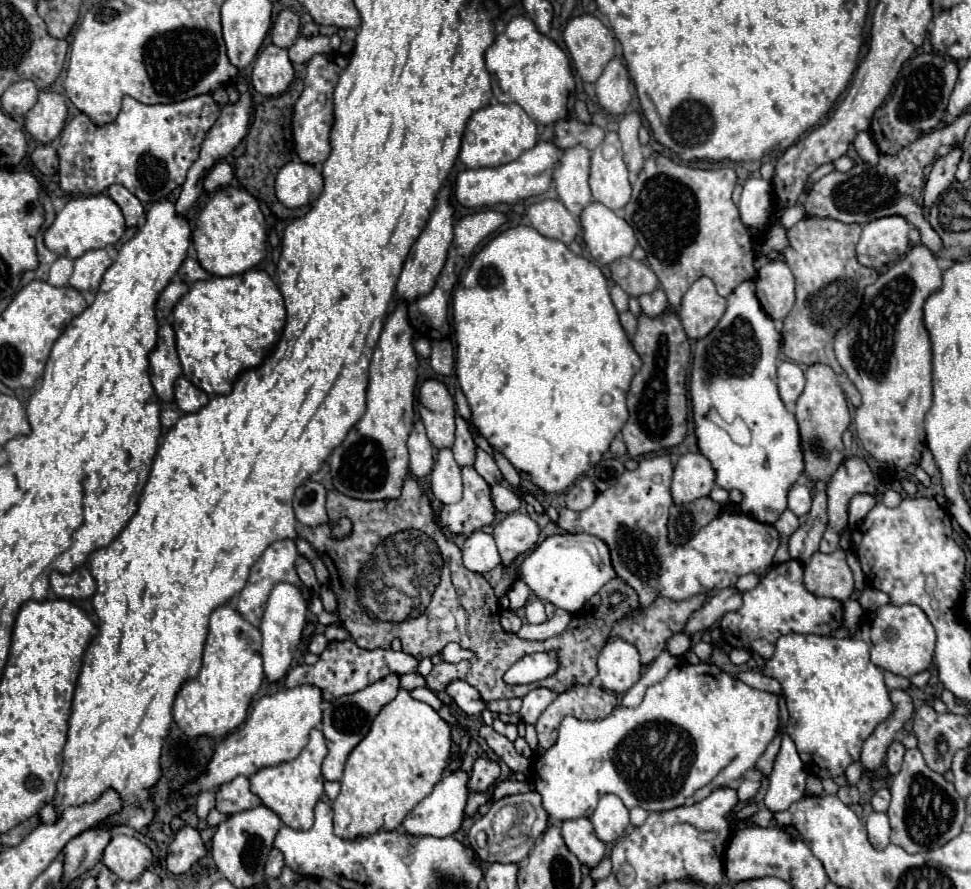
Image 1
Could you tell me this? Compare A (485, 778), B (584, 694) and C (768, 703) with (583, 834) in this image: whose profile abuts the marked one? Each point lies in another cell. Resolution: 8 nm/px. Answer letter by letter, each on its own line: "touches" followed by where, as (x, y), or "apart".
A: apart
B: apart
C: touches (576, 817)

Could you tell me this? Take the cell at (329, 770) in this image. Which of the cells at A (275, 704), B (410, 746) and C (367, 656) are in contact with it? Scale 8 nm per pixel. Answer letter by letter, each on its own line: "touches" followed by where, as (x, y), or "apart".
A: touches (322, 713)
B: touches (367, 733)
C: touches (364, 688)

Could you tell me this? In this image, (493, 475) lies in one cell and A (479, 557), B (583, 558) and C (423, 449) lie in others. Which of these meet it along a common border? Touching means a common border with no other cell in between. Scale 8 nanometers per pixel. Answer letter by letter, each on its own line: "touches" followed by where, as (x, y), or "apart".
A: apart
B: apart
C: apart

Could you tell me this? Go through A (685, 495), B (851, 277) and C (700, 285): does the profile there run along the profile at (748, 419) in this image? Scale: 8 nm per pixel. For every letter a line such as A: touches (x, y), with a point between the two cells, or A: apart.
A: touches (710, 463)
B: touches (781, 343)
C: touches (716, 324)

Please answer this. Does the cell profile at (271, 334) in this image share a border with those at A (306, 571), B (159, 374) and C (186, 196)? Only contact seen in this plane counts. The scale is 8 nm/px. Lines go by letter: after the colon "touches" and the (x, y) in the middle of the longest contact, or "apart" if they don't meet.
A: apart
B: touches (176, 348)
C: apart

